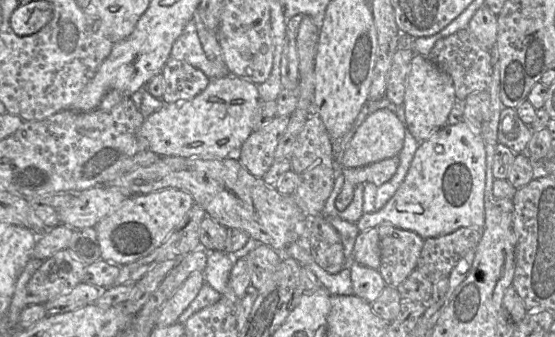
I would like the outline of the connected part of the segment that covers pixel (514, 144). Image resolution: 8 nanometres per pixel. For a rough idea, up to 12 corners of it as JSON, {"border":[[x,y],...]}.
{"border":[[504,107],[497,140],[515,154],[526,152],[532,129]]}

